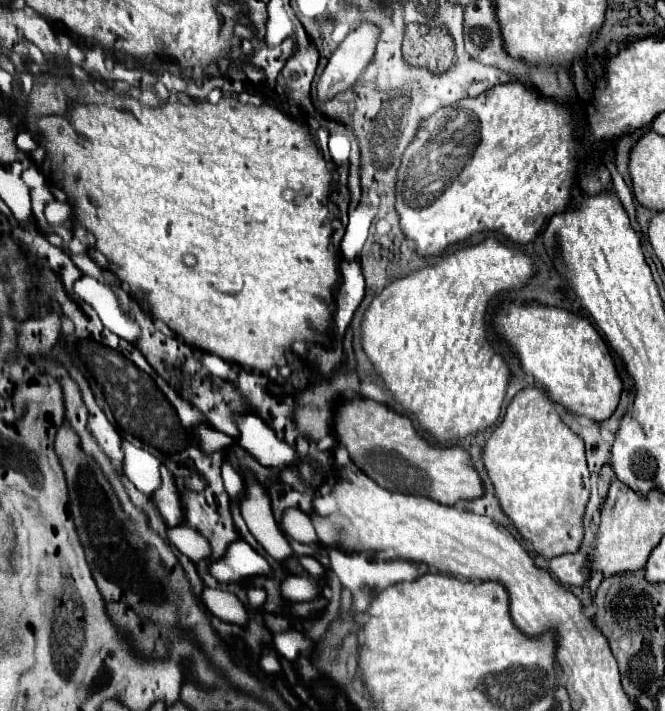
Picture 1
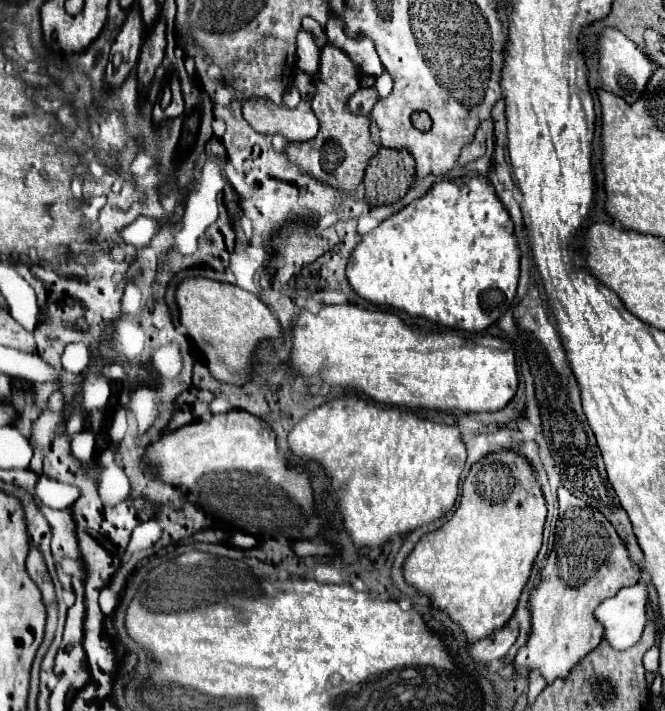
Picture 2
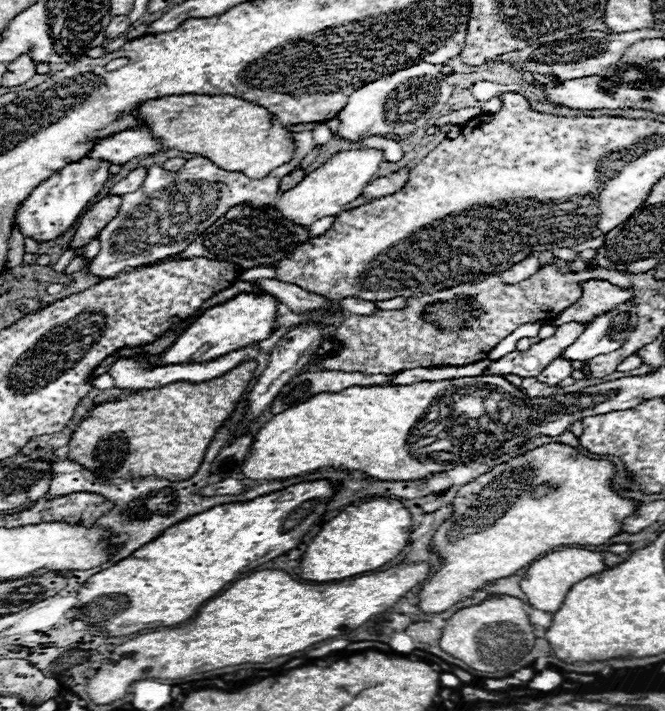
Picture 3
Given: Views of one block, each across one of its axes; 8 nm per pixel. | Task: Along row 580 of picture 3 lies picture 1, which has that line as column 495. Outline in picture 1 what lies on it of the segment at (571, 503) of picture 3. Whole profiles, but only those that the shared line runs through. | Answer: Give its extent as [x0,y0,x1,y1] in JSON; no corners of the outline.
[484,386,590,558]

